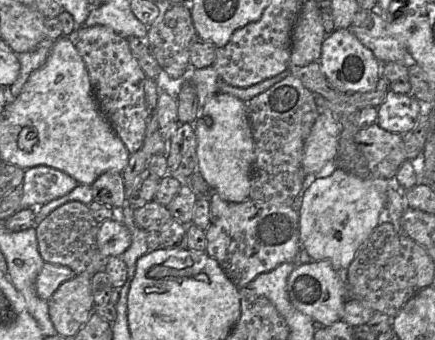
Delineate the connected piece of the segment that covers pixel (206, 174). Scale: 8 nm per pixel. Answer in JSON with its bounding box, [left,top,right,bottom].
[193,94,255,203]

